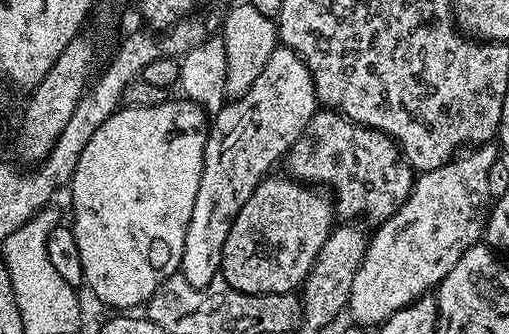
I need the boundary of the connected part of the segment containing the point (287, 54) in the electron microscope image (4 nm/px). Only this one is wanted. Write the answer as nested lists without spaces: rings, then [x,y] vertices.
[[[276,47],[268,62],[261,67],[257,79],[240,97],[228,100],[223,110],[214,114],[207,130],[207,142],[203,148],[201,183],[197,187],[197,199],[193,199],[193,215],[189,215],[189,227],[185,231],[185,251],[181,255],[179,272],[193,287],[203,289],[221,273],[221,255],[225,251],[225,239],[237,211],[253,195],[253,191],[268,176],[269,171],[286,156],[291,145],[305,131],[311,116],[317,111],[315,84],[309,67],[292,49]]]

